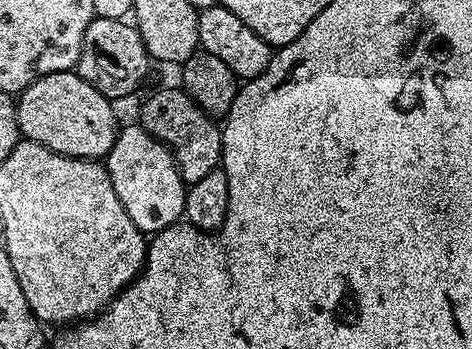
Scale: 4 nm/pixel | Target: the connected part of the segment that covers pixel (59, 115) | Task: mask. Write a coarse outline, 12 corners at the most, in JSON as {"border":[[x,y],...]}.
{"border":[[75,71],[19,94],[22,138],[103,159],[119,132],[114,102]]}

